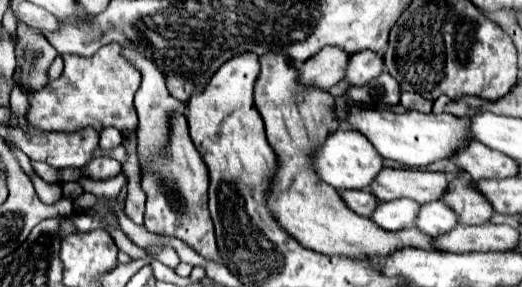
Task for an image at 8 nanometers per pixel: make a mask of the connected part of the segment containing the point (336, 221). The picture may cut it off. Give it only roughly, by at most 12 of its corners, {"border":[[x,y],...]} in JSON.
{"border":[[260,56],[254,104],[280,164],[268,208],[330,256],[436,250],[358,216],[308,168],[334,96],[288,56]]}

